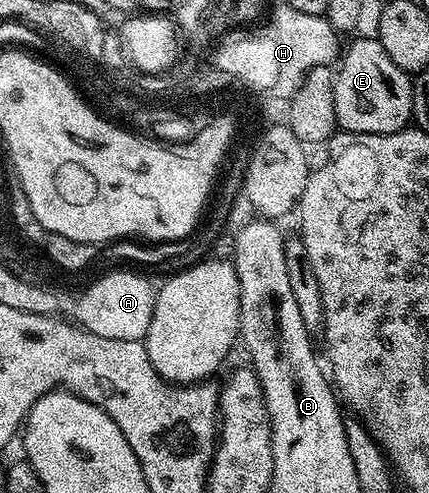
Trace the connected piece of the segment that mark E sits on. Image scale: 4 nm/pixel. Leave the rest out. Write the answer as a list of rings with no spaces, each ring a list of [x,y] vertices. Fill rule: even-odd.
[[[376,36],[361,37],[340,54],[335,69],[335,115],[338,126],[347,133],[397,133],[410,124],[413,81],[410,74],[395,67]]]

